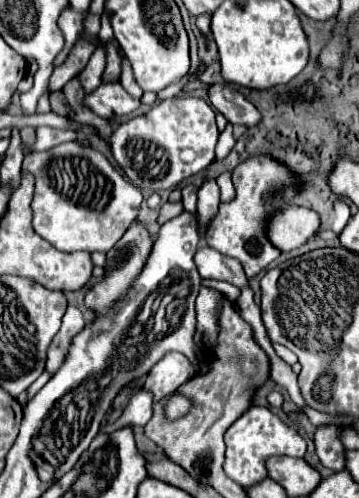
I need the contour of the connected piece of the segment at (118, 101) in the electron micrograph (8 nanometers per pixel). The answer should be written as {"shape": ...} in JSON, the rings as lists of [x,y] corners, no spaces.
{"shape":[[[100,84],[94,92],[86,94],[84,106],[96,116],[110,120],[114,116],[128,116],[138,110],[138,100],[134,100],[120,84]]]}

